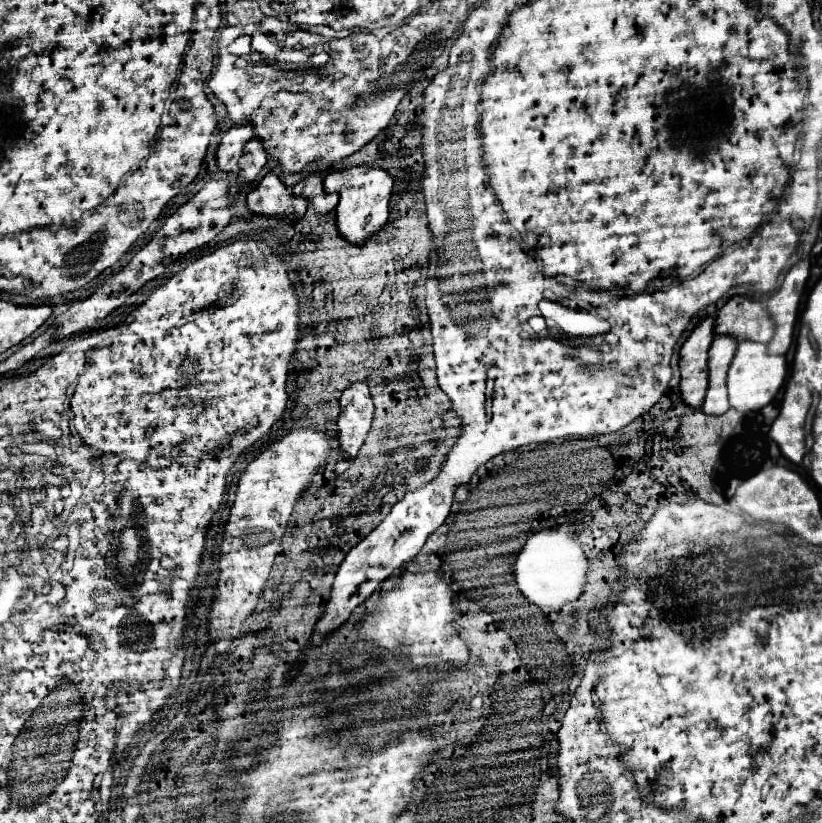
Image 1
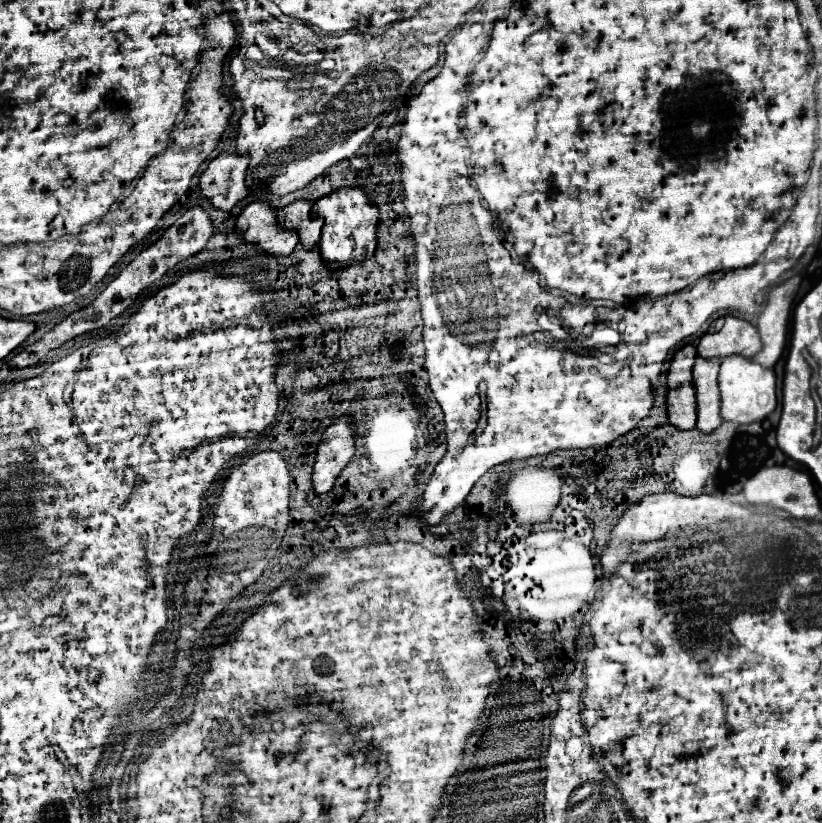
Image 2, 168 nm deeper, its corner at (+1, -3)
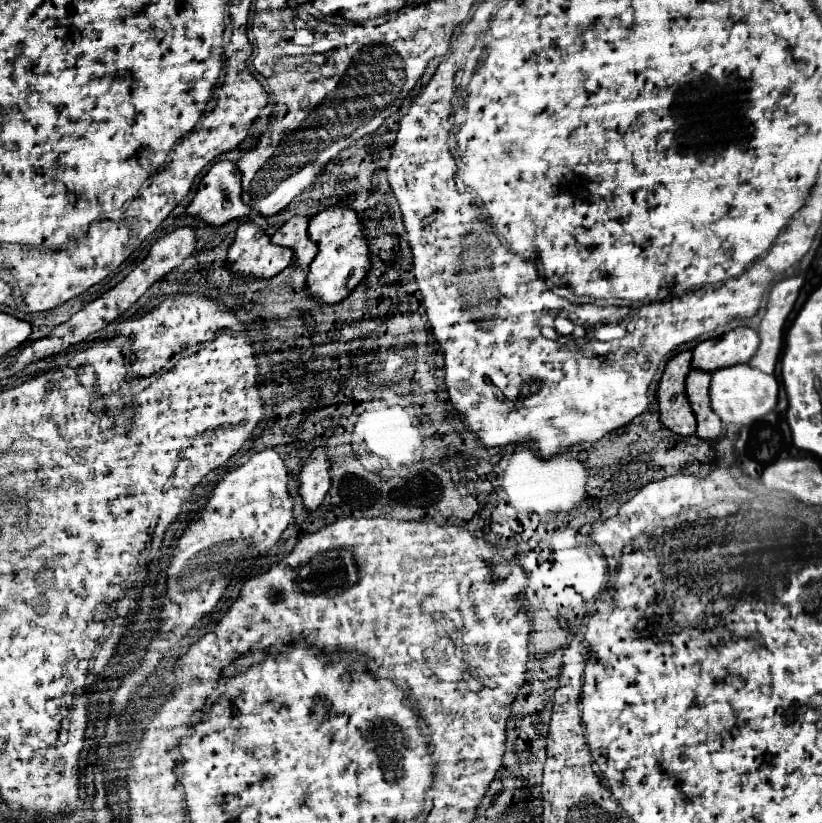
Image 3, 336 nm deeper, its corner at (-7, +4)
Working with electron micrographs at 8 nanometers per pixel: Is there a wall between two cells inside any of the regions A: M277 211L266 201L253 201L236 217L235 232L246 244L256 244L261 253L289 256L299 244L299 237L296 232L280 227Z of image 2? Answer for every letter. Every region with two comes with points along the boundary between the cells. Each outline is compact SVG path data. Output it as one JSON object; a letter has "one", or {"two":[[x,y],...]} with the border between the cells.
{"A":"one"}

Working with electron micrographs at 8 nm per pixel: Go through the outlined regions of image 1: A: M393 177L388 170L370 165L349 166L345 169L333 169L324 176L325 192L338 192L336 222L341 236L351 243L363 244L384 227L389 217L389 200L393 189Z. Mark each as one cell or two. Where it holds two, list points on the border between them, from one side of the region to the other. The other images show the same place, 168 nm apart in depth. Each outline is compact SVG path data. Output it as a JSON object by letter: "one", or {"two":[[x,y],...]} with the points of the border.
{"A":"one"}

